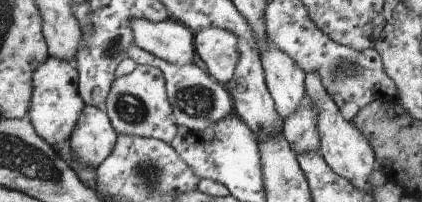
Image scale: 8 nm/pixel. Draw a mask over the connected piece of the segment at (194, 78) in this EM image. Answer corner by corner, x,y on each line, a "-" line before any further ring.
131,44
125,54
136,65
150,65
163,72
169,103
177,125
182,131
201,134
203,130
207,130
209,126
217,124
223,118
227,118
227,114
234,112
233,100
227,86
213,79
200,63
176,66
138,48
135,44

